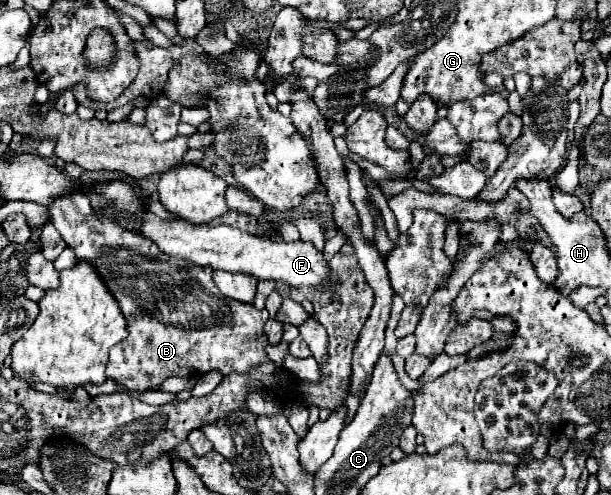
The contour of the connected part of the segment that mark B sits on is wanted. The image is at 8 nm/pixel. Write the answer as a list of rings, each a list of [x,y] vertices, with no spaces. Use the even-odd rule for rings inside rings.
[[[73,192],[70,196],[58,198],[48,210],[51,222],[57,226],[67,246],[75,252],[77,262],[87,262],[97,270],[127,320],[129,336],[121,342],[121,346],[113,346],[109,350],[107,378],[117,380],[129,390],[143,392],[147,388],[157,390],[159,382],[169,376],[201,376],[211,370],[217,370],[223,376],[229,372],[249,374],[253,368],[267,362],[267,336],[263,332],[267,310],[255,310],[253,304],[235,302],[219,294],[211,278],[211,268],[195,266],[193,262],[179,262],[177,258],[163,254],[153,240],[141,234],[133,234],[111,220],[95,218],[90,198],[82,192]],[[143,330],[149,332],[147,338],[141,334]]]

